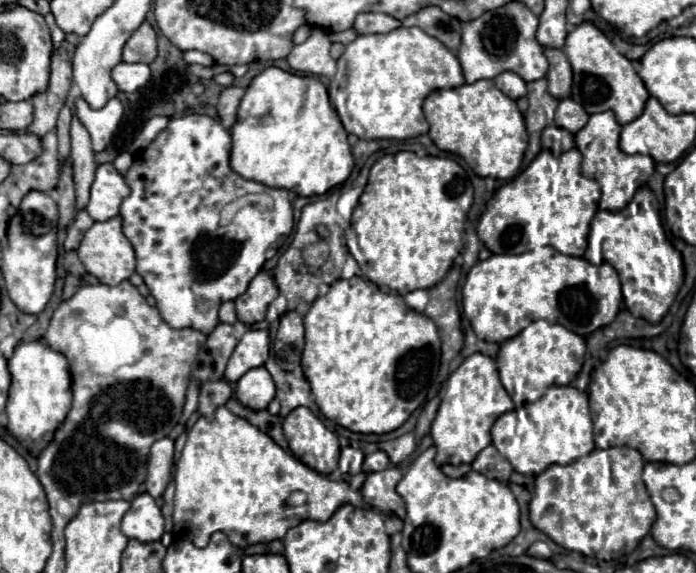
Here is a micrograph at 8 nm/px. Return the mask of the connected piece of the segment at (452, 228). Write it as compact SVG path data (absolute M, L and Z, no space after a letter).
M409 151L385 155L371 167L369 183L353 211L351 227L345 231L347 249L359 263L363 276L379 287L387 287L399 295L407 295L415 289L429 289L447 275L453 259L463 247L463 223L471 203L473 185L457 161L445 157L421 159Z

